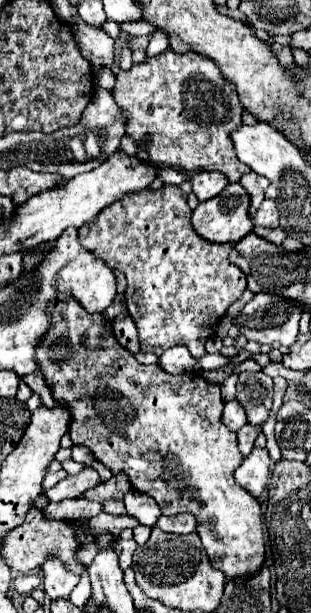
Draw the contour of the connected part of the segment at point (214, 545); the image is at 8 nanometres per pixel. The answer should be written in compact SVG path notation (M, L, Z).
M70 296L56 298L50 304L50 310L54 322L46 340L36 348L36 354L54 400L70 410L72 442L86 446L98 462L112 470L112 474L126 472L132 488L152 496L164 516L196 516L196 534L200 536L210 562L224 572L228 582L256 576L266 560L262 510L258 500L234 480L234 468L242 462L242 454L238 450L236 434L220 420L224 408L220 386L208 384L196 372L172 376L158 364L138 364L128 350L120 348L114 336L106 336L108 328L104 326L104 316L84 312Z

